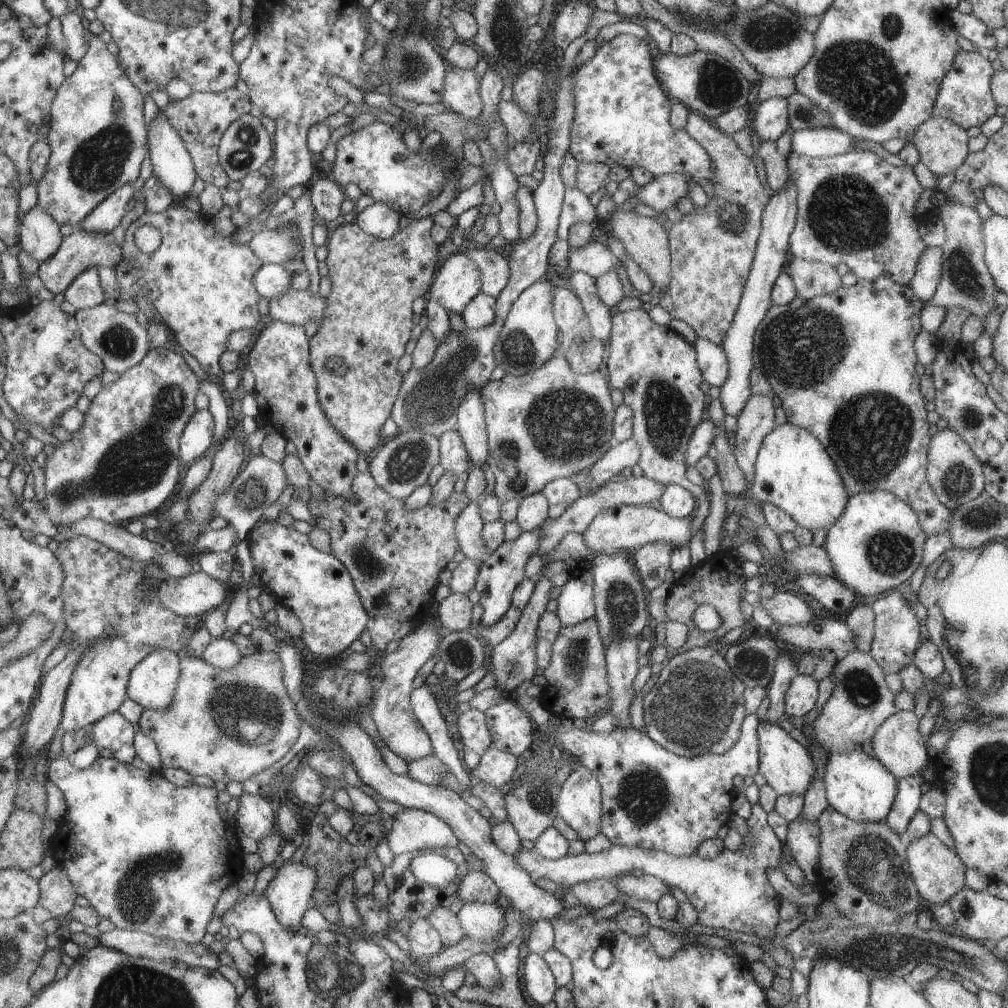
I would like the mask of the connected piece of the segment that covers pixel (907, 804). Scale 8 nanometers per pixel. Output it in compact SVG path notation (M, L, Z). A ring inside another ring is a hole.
M918 777L900 778L897 782L895 798L885 817L885 824L897 832L899 838L904 838L905 829L911 816L917 812L917 803L921 795L919 789L921 781Z

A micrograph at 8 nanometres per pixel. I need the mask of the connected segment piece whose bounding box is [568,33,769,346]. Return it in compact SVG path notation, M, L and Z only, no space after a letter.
M627 33L619 34L597 48L594 56L587 62L579 63L577 70L569 72L569 78L573 82L571 92L575 96L569 156L573 156L573 160L578 163L599 163L609 168L617 165L627 170L643 168L651 176L677 173L695 181L704 178L712 183L713 196L705 208L694 208L693 212L683 215L677 224L666 225L671 268L666 294L669 294L672 302L669 312L672 319L685 322L697 337L721 346L743 294L743 285L750 271L761 230L761 212L769 196L757 179L753 162L737 148L730 136L711 126L710 121L689 111L683 130L671 128L669 110L672 100L653 78L653 50L649 39L640 39Z

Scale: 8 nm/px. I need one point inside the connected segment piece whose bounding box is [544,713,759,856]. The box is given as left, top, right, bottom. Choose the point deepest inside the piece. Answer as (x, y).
(652, 799)

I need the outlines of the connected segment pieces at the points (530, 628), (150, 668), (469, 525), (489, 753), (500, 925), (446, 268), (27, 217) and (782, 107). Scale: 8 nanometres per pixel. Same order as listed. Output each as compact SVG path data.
M541 574L541 578L534 585L533 594L529 597L525 608L521 609L521 616L519 616L515 628L499 644L492 646L487 657L486 669L493 676L493 688L497 688L505 698L512 697L517 690L520 690L523 682L529 683L533 676L539 673L535 664L535 658L537 658L535 656L537 623L545 612L545 606L549 601L550 589L553 587L553 584L547 577Z
M155 648L141 662L137 662L129 672L126 695L129 700L141 705L145 710L165 710L173 702L179 680L179 657L167 648Z
M469 501L469 504L461 510L455 519L455 538L457 538L459 550L465 558L478 563L482 563L490 555L490 551L481 538L483 525L484 522L479 516L476 501Z
M493 744L479 755L478 764L470 773L485 784L503 786L516 776L520 769L520 758L499 750Z
M463 903L456 912L465 935L479 942L489 942L505 928L503 909L496 903Z
M454 253L439 266L430 284L429 296L448 313L460 314L465 304L480 291L480 286L477 264L463 253Z
M35 204L18 218L18 248L38 263L47 260L49 256L53 256L62 241L59 227L41 206Z
M770 98L754 106L749 123L750 134L756 135L761 142L776 141L787 128L787 102L784 98Z

